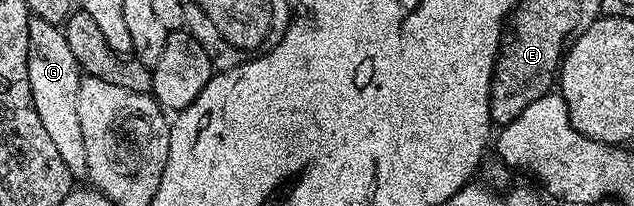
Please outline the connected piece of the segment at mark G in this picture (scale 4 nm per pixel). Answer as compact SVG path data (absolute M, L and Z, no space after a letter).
M30 19L28 25L28 57L24 68L26 84L30 87L40 125L44 125L48 137L56 144L64 165L68 165L71 176L86 175L84 137L80 133L80 116L76 113L76 93L83 76L76 57L72 55L61 26L43 19Z

